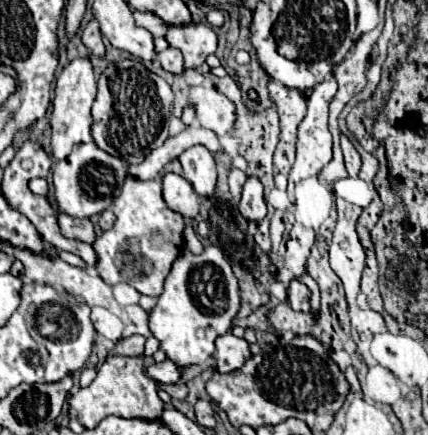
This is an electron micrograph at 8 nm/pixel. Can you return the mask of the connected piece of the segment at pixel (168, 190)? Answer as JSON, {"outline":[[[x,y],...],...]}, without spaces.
{"outline":[[[163,176],[163,200],[173,212],[185,216],[187,220],[195,220],[199,216],[199,196],[183,176]]]}

